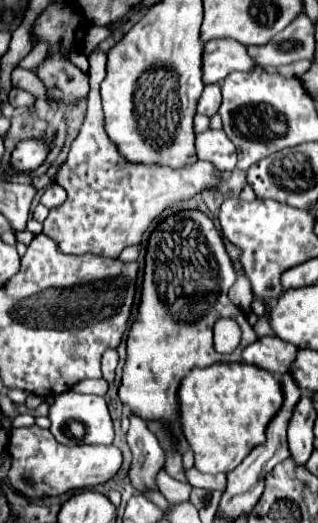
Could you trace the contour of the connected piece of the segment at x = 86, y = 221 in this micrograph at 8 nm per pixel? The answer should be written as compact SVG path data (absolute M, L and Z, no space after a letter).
M95 48L89 54L89 84L91 84L91 92L87 96L87 114L85 114L85 122L77 134L77 138L71 144L67 162L63 164L63 168L57 174L57 182L67 190L67 200L65 204L61 204L59 208L49 210L47 220L43 222L43 234L47 234L49 238L53 238L59 244L59 250L65 254L97 254L97 256L109 256L109 258L117 258L121 254L121 250L125 246L131 244L139 244L143 240L143 234L159 220L159 216L173 204L179 202L187 202L193 196L211 190L215 186L221 184L221 174L217 168L209 166L209 162L195 162L193 166L185 166L181 170L171 170L167 166L141 166L141 164L131 164L125 162L117 148L113 146L113 142L109 140L109 136L103 130L103 112L101 112L101 98L99 98L99 84L105 78L105 62L107 56L103 50Z

